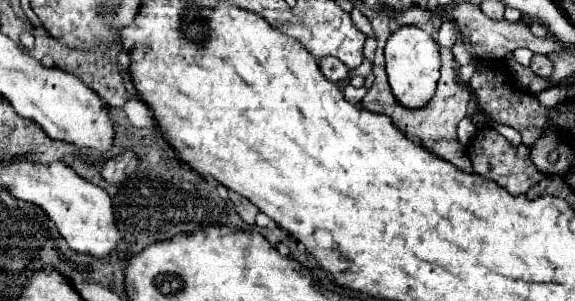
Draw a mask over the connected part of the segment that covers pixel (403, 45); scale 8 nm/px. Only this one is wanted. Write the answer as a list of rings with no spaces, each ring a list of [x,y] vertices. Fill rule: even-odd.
[[[403,25],[397,31],[393,31],[385,45],[385,61],[387,61],[389,85],[399,103],[403,103],[409,109],[417,109],[417,107],[423,107],[435,95],[439,67],[441,67],[439,45],[421,27]]]

